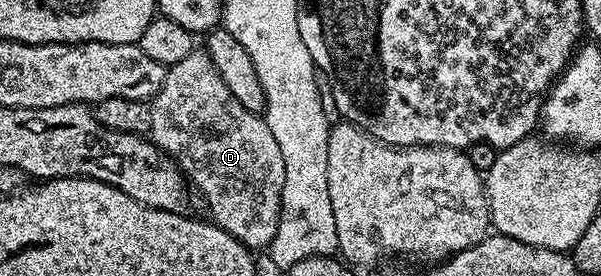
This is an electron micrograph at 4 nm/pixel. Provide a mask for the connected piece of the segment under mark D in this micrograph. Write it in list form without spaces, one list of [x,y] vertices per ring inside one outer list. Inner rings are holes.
[[[194,50],[187,54],[187,58],[168,65],[163,86],[153,97],[149,109],[151,126],[148,135],[157,147],[176,160],[181,171],[191,181],[192,187],[196,191],[198,188],[205,195],[205,204],[213,215],[210,216],[212,223],[234,236],[244,248],[268,249],[281,221],[281,199],[285,181],[283,153],[279,151],[279,142],[275,142],[275,134],[271,134],[265,119],[258,113],[247,110],[247,106],[243,106],[243,102],[239,102],[239,98],[235,98],[235,94],[227,90],[227,82],[223,82],[209,53]]]

